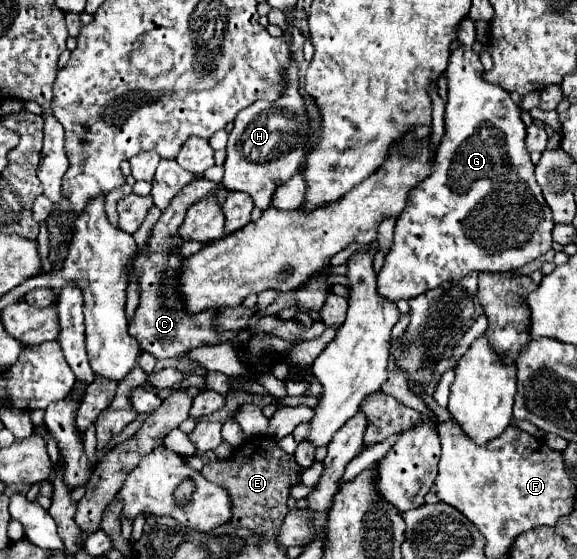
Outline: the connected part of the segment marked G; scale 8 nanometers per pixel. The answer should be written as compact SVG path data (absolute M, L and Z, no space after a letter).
M465 18L459 26L459 50L449 58L447 66L447 108L445 136L437 148L433 172L409 192L409 200L395 224L395 240L385 256L385 264L377 276L377 292L383 300L411 300L425 290L443 282L459 282L469 272L509 272L525 266L551 250L553 216L533 174L533 162L525 148L525 124L521 122L517 104L501 86L483 80L483 66L473 52L475 22Z

